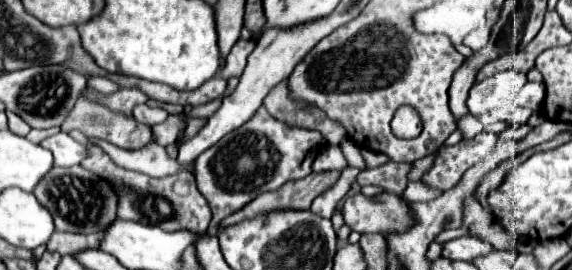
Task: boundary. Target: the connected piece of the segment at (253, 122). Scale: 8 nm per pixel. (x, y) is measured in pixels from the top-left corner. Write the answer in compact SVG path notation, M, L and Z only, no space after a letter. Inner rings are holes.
M263 105L248 123L224 135L224 139L220 139L212 149L216 151L212 165L208 165L208 151L202 153L194 163L194 175L200 193L206 195L210 201L208 205L212 207L212 223L208 227L208 235L216 235L216 223L250 203L256 195L276 191L286 181L312 173L312 161L318 155L318 147L324 147L324 137L318 131L288 127L286 123L272 119Z

